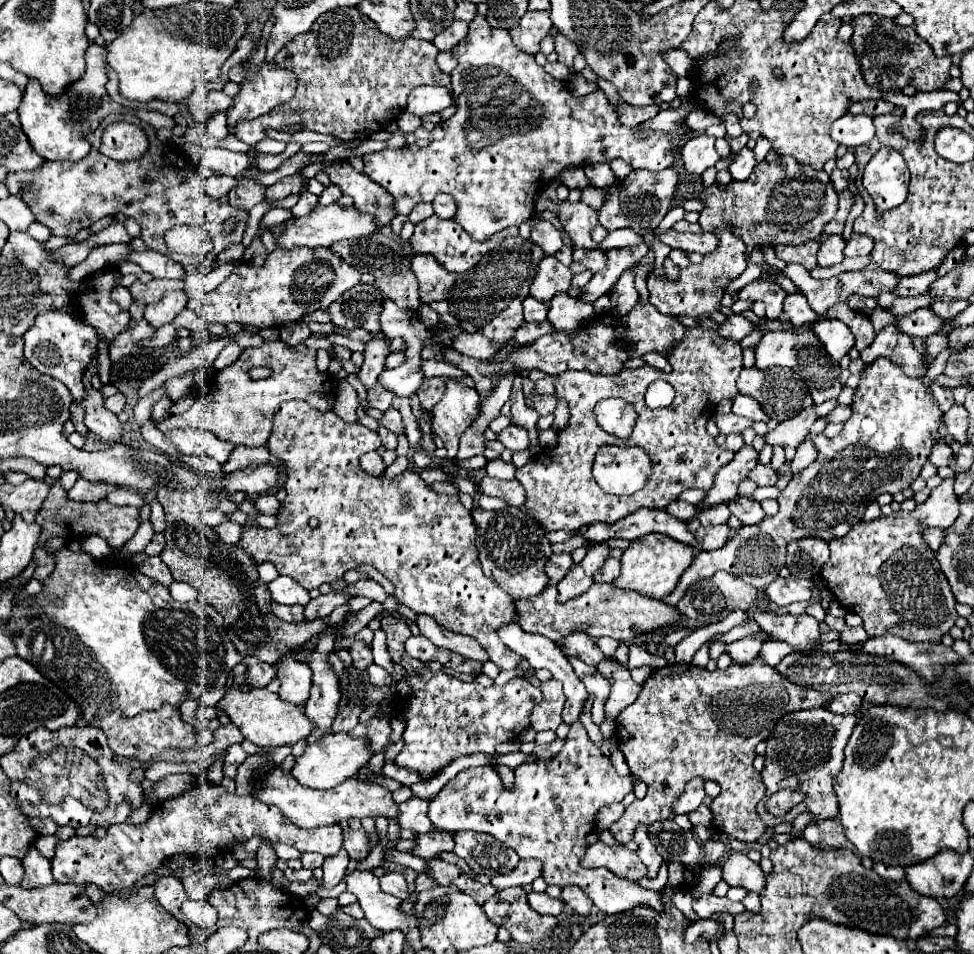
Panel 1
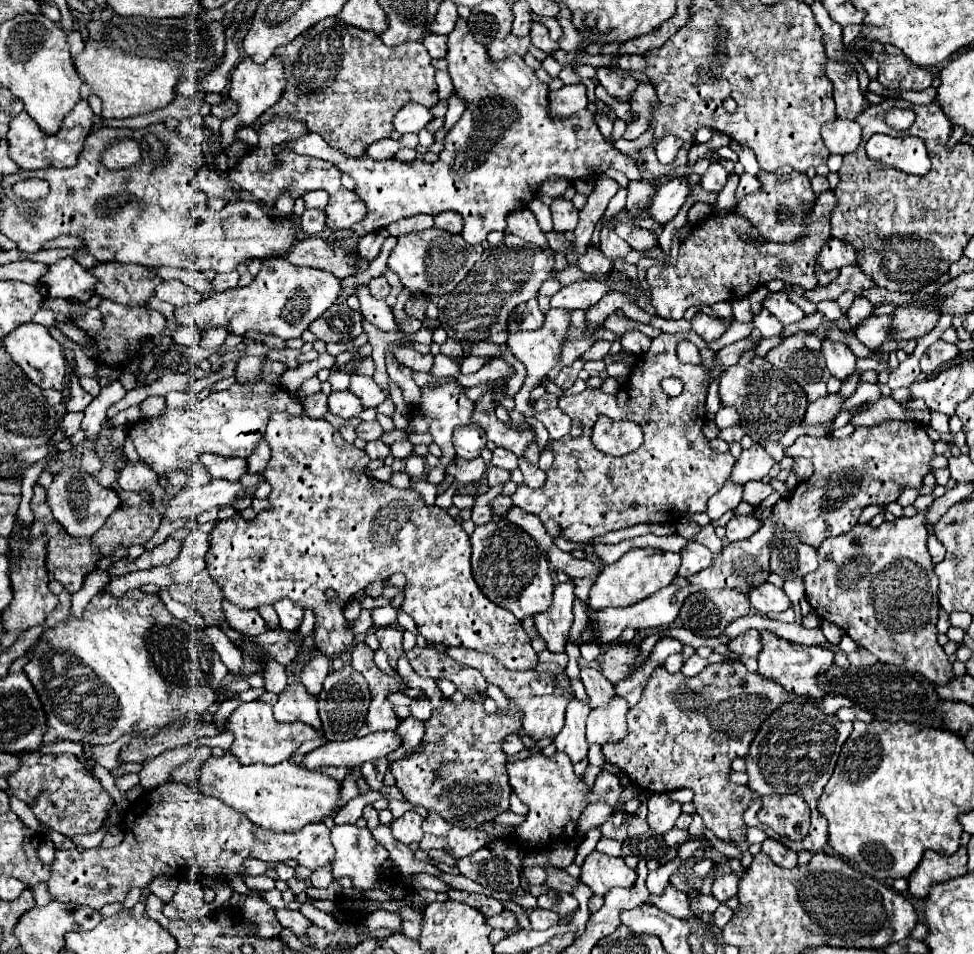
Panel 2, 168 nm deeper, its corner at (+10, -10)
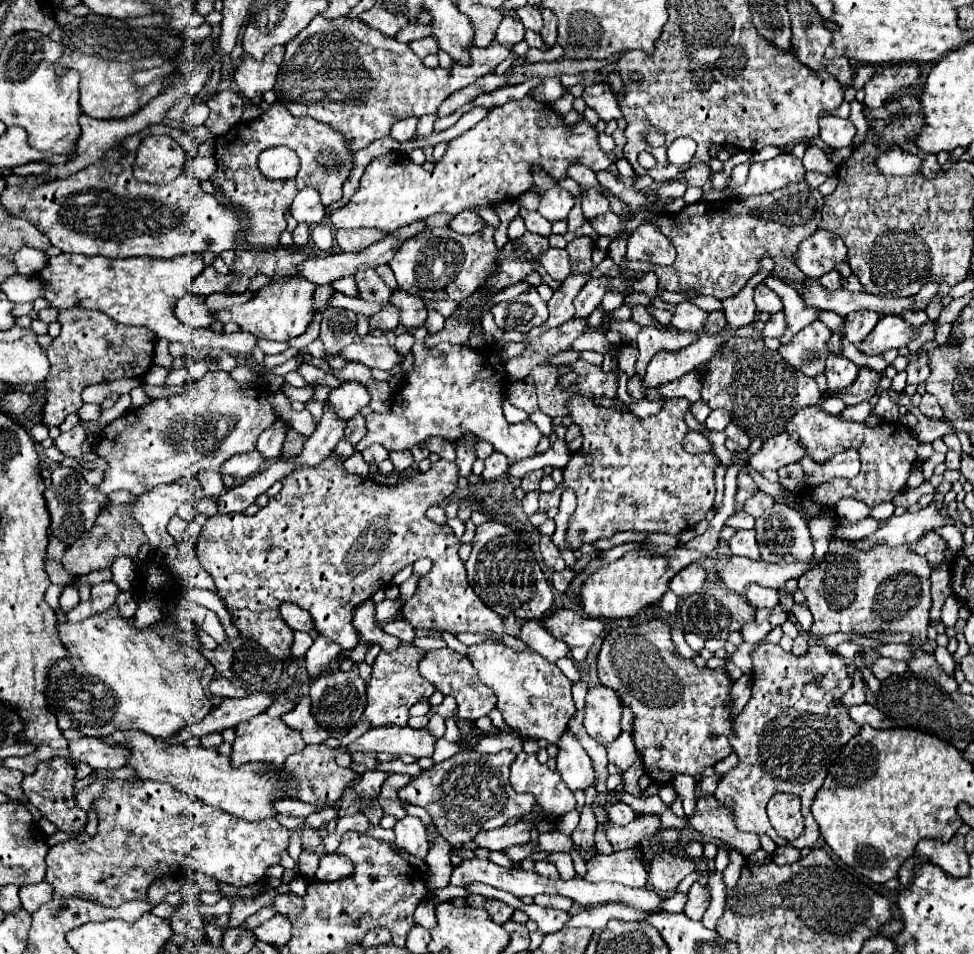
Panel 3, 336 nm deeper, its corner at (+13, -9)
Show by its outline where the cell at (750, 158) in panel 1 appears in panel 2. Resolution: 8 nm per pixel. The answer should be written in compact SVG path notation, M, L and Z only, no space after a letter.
M710 164L710 168L700 176L700 186L706 190L706 192L720 192L726 184L726 178L728 178L728 172L722 168L722 164Z

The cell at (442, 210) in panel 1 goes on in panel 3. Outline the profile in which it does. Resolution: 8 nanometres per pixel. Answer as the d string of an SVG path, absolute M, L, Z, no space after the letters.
M463 211L453 215L453 219L449 221L449 229L457 231L457 233L477 233L479 229L483 229L483 219L473 213L473 211Z

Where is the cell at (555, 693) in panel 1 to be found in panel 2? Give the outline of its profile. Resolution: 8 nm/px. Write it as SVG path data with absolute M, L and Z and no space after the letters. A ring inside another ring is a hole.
M448 648L446 650L448 656L452 656L454 660L472 666L476 670L482 672L482 676L486 678L488 684L496 684L506 698L510 698L516 706L518 712L522 714L522 728L524 732L534 738L546 738L546 736L556 736L562 726L564 726L564 714L566 714L566 706L572 698L572 690L562 690L556 686L556 678L552 672L536 672L536 670L526 670L526 672L510 672L506 670L494 656L486 654L486 652L476 652L476 650L468 650L468 648ZM552 692L552 694L546 694Z

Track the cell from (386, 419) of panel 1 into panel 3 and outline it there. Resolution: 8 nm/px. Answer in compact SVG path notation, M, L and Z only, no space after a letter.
M355 415L353 419L347 421L347 427L345 427L345 437L357 445L367 433L367 425L365 425L365 417L363 415Z

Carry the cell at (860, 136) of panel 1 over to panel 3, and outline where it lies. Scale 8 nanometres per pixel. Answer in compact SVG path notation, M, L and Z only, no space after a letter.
M827 115L819 119L819 137L833 149L841 149L841 147L851 147L853 139L855 139L855 125L851 123L851 119L841 119L835 115Z

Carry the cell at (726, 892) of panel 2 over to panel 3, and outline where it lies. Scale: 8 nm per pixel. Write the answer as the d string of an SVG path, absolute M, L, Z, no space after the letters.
M693 883L689 889L689 901L685 905L685 915L699 921L703 917L703 913L707 911L711 903L711 893L709 893L709 885L699 885Z

